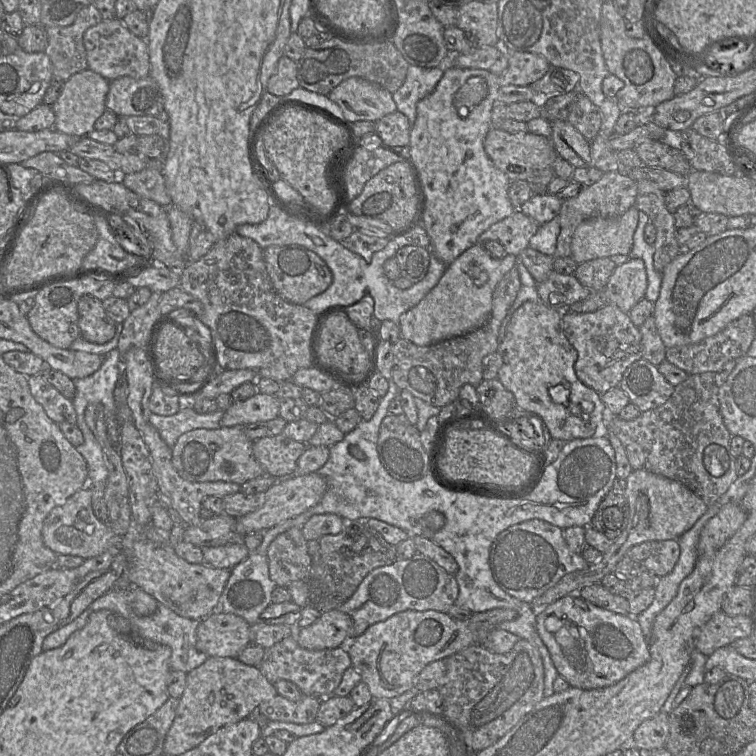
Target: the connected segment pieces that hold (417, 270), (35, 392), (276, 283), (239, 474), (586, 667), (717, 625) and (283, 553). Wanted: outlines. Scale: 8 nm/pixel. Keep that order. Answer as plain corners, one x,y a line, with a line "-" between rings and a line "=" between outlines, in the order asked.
405,246
397,250
395,258
400,268
400,276
416,284
424,279
430,266
430,247
=
40,373
29,377
29,387
34,399
55,423
76,424
77,414
72,400
62,395
=
273,245
263,249
263,254
273,288
287,302
304,305
332,283
332,273
327,264
316,253
301,245
=
246,425
217,429
194,429
182,434
172,448
172,464
178,474
190,482
224,481
242,485
264,474
255,459
253,442
244,433
=
577,593
538,610
536,630
559,675
570,686
598,689
615,684
649,659
648,641
637,616
621,615
594,605
=
720,610
703,625
695,638
695,648
709,656
717,649
751,634
751,624
747,615
729,616
=
297,527
279,534
271,542
266,557
269,576
277,586
287,587
291,582
305,581
312,563
307,545
301,528

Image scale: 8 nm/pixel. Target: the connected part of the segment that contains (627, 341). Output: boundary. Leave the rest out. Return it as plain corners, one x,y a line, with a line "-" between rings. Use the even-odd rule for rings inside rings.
614,304
589,313
562,312
562,329
569,343
577,351
574,368
578,379
599,394
620,385
626,369
642,358
641,333
628,313
-
603,336
607,340
605,348
596,345
596,338

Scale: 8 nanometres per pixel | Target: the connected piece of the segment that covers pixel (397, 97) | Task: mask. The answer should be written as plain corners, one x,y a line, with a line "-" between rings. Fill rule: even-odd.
409,65
403,85
392,94
397,111
409,120
410,131
416,120
417,103
433,92
443,74
444,70
439,67
422,68

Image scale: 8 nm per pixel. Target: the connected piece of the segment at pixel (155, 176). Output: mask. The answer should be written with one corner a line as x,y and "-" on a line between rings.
150,159
146,168
139,172
121,175
121,183
136,194
155,201
162,207
173,205
172,199
167,191
164,175
162,172
162,159

